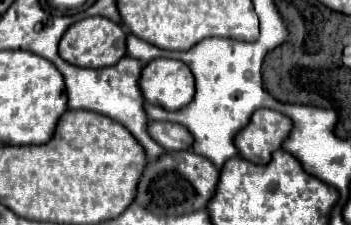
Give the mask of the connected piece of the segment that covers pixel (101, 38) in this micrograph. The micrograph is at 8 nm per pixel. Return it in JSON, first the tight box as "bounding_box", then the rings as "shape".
{"bounding_box":[59,16,125,68],"shape":[[[93,16],[93,18],[85,18],[75,22],[61,38],[59,42],[59,56],[73,64],[73,66],[81,66],[81,68],[105,68],[105,66],[113,66],[119,58],[125,56],[125,32],[119,24],[101,18],[101,16]]]}

